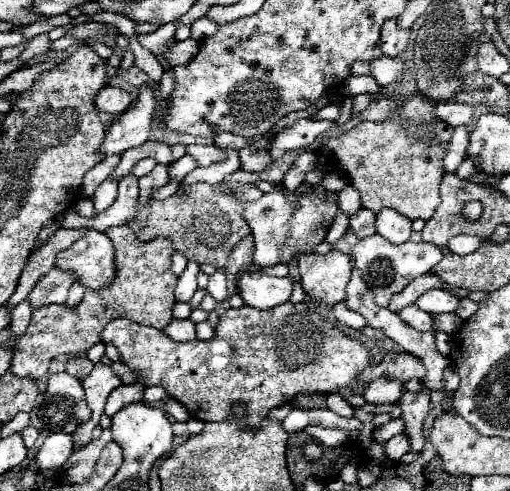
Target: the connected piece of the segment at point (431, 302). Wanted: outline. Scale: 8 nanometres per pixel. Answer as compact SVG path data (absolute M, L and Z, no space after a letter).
M428 289L416 299L416 305L426 313L454 313L458 303L460 297L442 289Z

